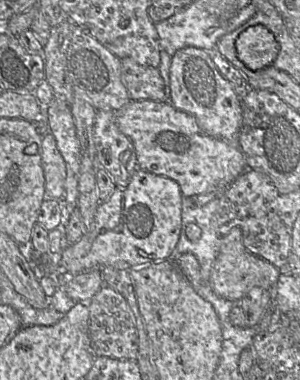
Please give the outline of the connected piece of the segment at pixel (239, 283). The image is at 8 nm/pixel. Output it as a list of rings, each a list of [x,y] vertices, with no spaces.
[[[234,227],[221,239],[220,251],[211,273],[211,286],[218,296],[238,302],[254,287],[271,290],[276,286],[279,275],[280,271],[275,266],[245,248],[241,229]]]

